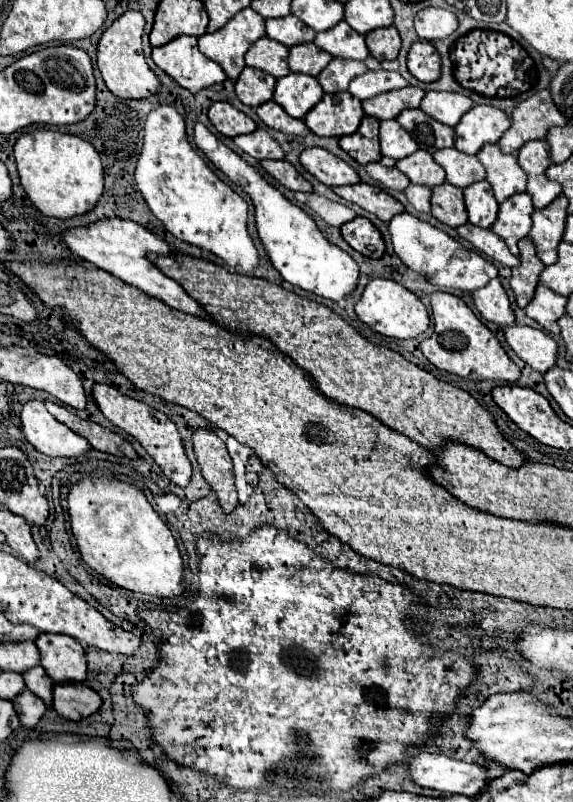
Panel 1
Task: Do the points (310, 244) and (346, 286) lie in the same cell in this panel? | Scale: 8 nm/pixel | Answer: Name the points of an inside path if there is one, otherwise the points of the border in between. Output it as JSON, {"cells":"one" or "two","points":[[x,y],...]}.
{"cells":"one","points":[[326,265]]}

